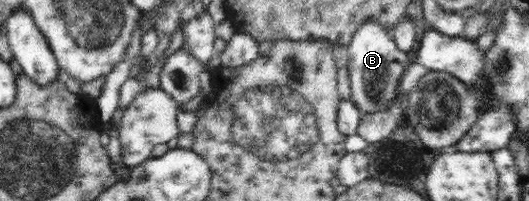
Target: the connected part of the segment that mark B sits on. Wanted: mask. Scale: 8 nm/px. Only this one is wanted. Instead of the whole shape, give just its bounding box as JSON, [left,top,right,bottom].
[348,17,408,115]

